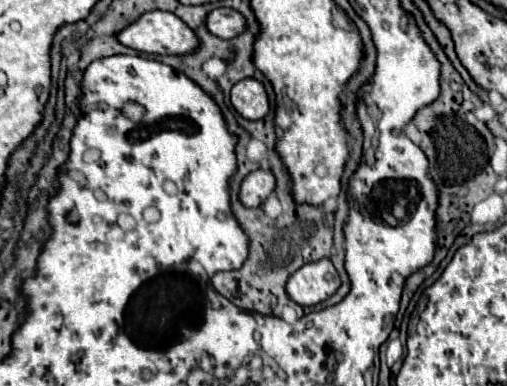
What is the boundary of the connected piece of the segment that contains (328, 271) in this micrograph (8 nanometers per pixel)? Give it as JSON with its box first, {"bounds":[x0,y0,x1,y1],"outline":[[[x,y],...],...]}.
{"bounds":[286,258,340,306],"outline":[[[322,258],[318,262],[304,264],[296,270],[286,284],[288,298],[300,306],[316,306],[330,298],[340,286],[340,276],[332,262]]]}

